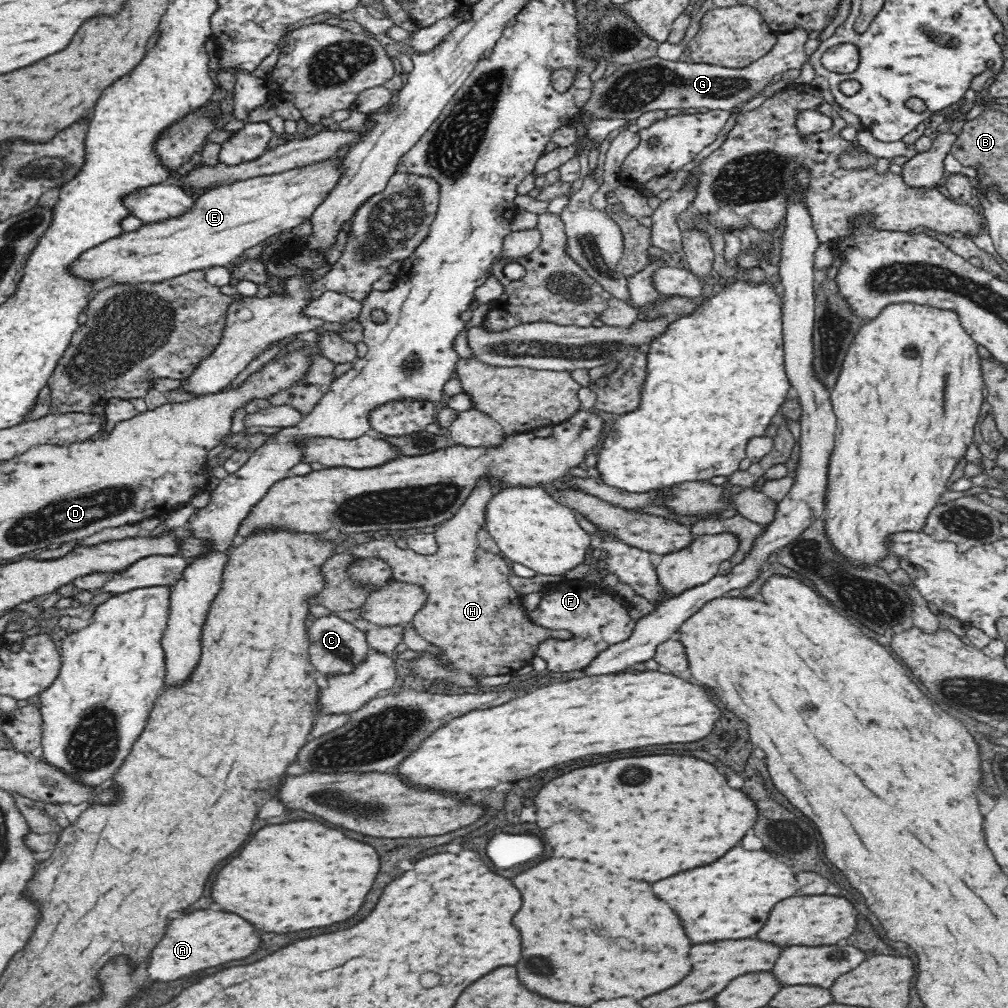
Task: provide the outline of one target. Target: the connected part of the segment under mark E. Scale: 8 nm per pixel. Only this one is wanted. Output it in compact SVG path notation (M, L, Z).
M332 156L324 162L316 162L302 168L288 169L278 174L257 176L208 189L193 200L194 206L188 209L186 214L172 220L162 220L160 224L144 223L144 226L134 232L124 231L122 236L106 240L96 248L90 248L74 260L74 264L70 264L70 275L86 279L90 283L110 280L113 285L157 284L191 271L202 271L215 266L226 267L249 248L311 220L316 208L336 186L342 169L343 160L337 160L336 163L336 156Z

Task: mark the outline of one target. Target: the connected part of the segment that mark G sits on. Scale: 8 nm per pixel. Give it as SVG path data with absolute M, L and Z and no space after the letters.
M796 27L791 31L777 33L776 44L758 60L744 68L726 68L715 64L692 63L652 57L627 65L618 65L610 76L603 76L592 83L592 90L586 104L585 113L602 120L637 119L650 110L679 110L706 108L710 111L732 111L750 101L762 92L768 83L780 78L782 72L801 69L807 60L804 44L808 31Z

